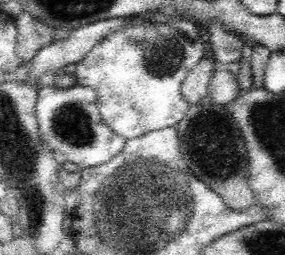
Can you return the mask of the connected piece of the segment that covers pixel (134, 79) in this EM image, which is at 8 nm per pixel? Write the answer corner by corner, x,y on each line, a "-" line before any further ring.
135,17
133,21
119,32
107,35
107,38
104,38
102,41
99,41
79,63
76,64
77,69
75,70
74,74
77,80
75,84
81,85
83,87
91,87
97,91
97,105
98,110
100,111
100,116
102,120
117,134
121,137
125,137
128,139
133,139
139,137
140,135
145,135
150,131
157,131
163,129
164,127
177,127
179,125
179,121
183,119
186,115
187,107
191,105
183,98
181,94
181,87
187,72
201,59
204,59
208,56
205,52
205,49
202,47
200,41
195,41
184,34
179,33
177,29
173,29
173,27
169,27
169,25
165,25
165,23
151,23
151,21
147,21
147,19
143,19
143,17

